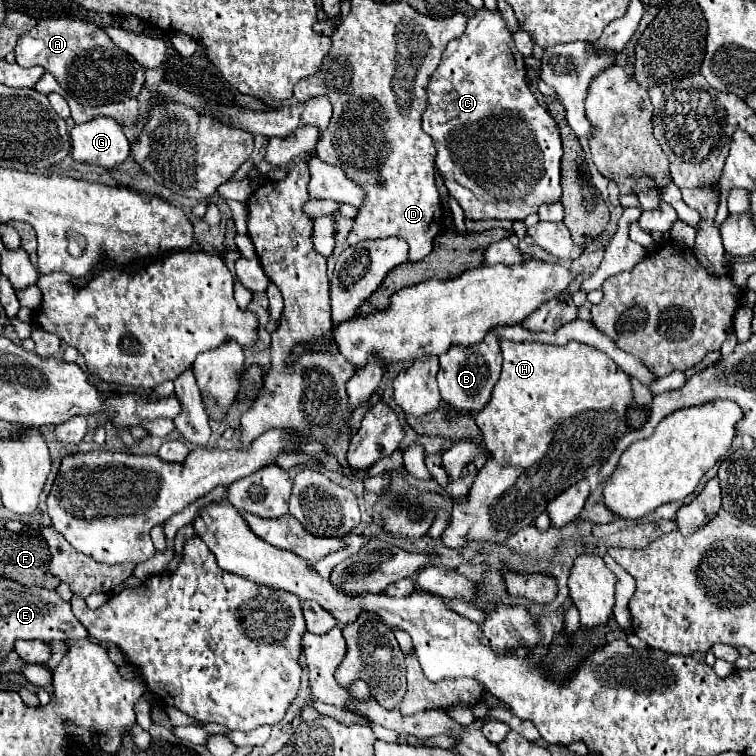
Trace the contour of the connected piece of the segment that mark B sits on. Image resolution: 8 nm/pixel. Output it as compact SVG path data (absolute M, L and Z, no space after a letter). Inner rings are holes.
M496 332L486 334L484 342L476 346L450 346L440 358L438 370L438 386L442 400L450 406L478 412L492 396L492 388L500 376L502 368L502 354L500 354L500 336Z

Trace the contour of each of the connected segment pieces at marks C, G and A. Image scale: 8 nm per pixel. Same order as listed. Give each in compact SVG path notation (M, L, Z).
M478 10L468 22L466 32L446 46L426 94L428 100L422 116L422 128L432 136L438 150L436 170L444 178L450 196L462 206L468 220L524 220L528 214L534 214L540 204L560 200L560 158L563 156L560 130L554 118L530 92L524 56L516 50L512 32L506 28L498 10Z
M100 116L84 124L76 124L72 136L72 158L76 162L102 166L106 170L122 164L130 154L130 142L112 122L112 118Z
M48 18L42 20L38 26L34 26L32 30L28 30L26 34L22 34L22 38L16 44L16 62L24 68L42 66L46 72L54 74L62 90L82 106L102 106L102 104L122 102L138 96L144 86L144 68L130 54L120 50L102 28L78 18Z

